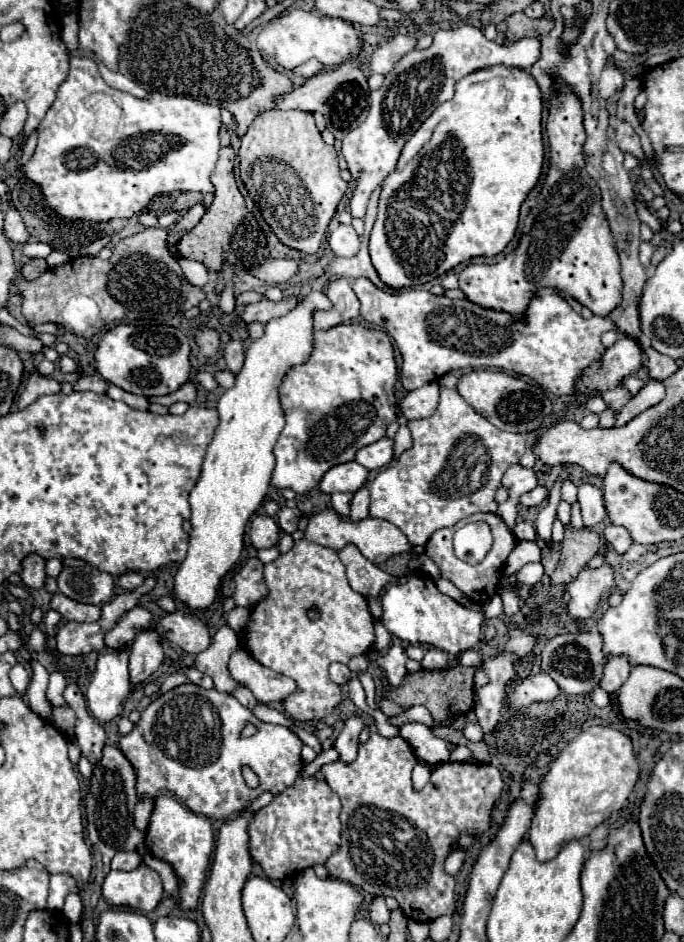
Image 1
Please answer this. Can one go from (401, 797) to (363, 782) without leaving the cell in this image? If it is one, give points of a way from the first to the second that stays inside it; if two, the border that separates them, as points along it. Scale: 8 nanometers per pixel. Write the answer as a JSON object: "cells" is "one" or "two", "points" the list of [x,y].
{"cells":"one","points":[[378,795]]}

